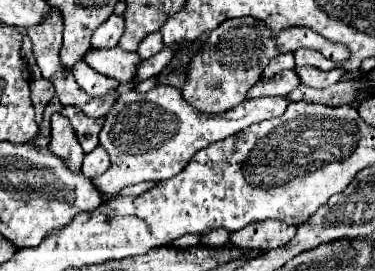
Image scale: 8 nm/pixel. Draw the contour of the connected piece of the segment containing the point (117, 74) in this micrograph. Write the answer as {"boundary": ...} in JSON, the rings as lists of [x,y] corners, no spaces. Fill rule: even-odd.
{"boundary":[[[120,47],[114,49],[90,49],[84,55],[84,61],[96,69],[98,73],[116,79],[118,83],[130,83],[136,75],[136,65],[140,63],[138,53],[122,51]]]}

